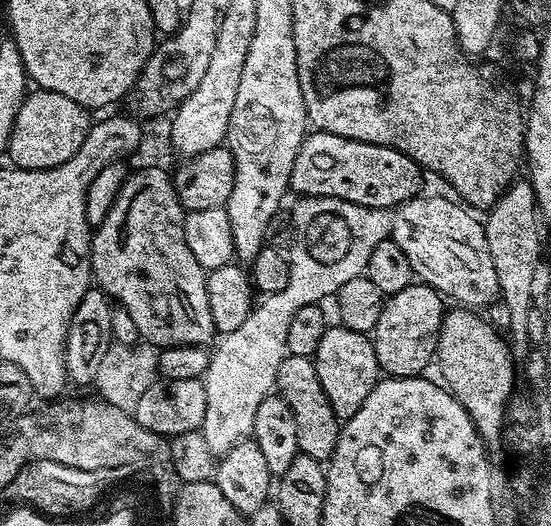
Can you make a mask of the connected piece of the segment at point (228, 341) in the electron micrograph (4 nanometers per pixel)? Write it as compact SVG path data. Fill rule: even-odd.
M302 196L296 201L292 206L293 239L288 248L288 262L291 264L289 283L281 292L263 295L253 305L245 323L237 331L223 335L209 355L208 370L202 380L206 388L202 433L206 436L210 452L217 456L230 452L230 448L251 435L258 404L275 389L278 367L288 353L287 329L294 320L294 313L299 308L323 303L324 298L333 297L347 280L359 277L367 269L370 253L380 242L391 237L393 213L389 209L370 209L336 197Z

